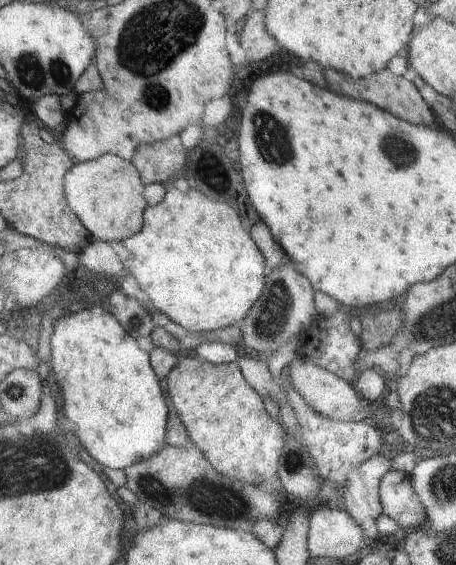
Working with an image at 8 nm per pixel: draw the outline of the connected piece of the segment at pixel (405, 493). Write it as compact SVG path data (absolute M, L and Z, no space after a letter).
M389 469L378 484L378 499L382 514L404 530L421 525L424 510L415 494L408 473Z

